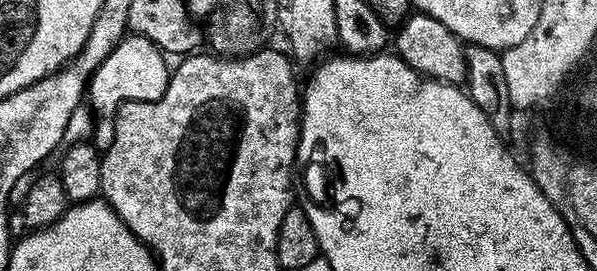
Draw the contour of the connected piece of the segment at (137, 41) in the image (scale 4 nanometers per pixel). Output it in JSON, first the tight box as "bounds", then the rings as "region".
{"bounds":[87,33,170,117],"region":[[[130,33],[109,53],[102,64],[93,72],[87,89],[87,102],[99,117],[114,117],[116,110],[129,101],[159,101],[168,88],[170,67],[165,62],[164,53],[143,35]]]}

